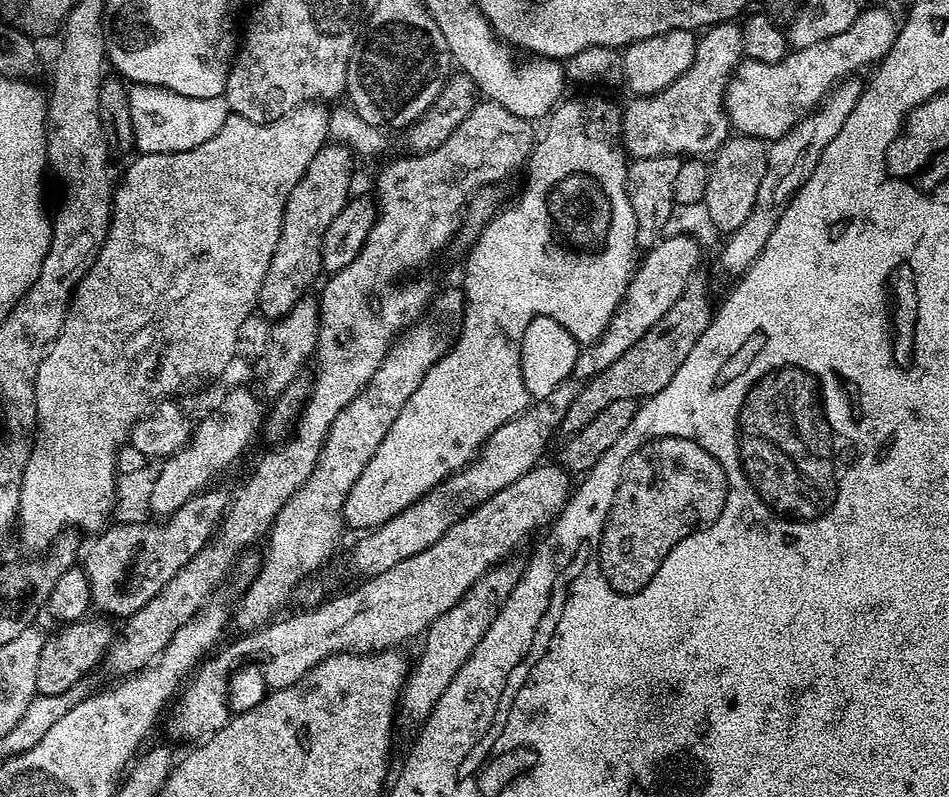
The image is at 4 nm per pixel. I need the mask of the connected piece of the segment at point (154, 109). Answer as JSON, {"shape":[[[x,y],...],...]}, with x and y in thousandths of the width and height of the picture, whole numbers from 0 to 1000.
{"shape":[[[152,108],[146,115],[150,128],[148,136],[145,130],[142,147],[142,177],[152,188],[162,188],[162,178],[165,191],[195,191],[213,183],[213,178],[226,173],[226,168],[234,163],[242,144],[236,120],[213,123],[194,119],[174,108]]]}

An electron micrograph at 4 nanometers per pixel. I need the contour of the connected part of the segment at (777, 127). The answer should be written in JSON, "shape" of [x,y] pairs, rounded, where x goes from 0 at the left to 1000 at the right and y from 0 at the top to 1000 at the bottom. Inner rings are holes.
{"shape":[[[916,10],[907,14],[900,29],[891,38],[887,38],[887,43],[860,53],[858,58],[831,64],[822,79],[808,80],[787,73],[781,74],[780,82],[771,93],[771,99],[767,102],[767,112],[763,114],[763,139],[767,143],[770,159],[777,167],[795,171],[798,176],[806,178],[824,173],[845,147],[852,144],[861,136],[865,125],[882,105],[902,93],[898,90],[904,89],[909,80],[918,82],[920,78],[930,75],[944,50],[946,25],[943,25],[932,10]]]}

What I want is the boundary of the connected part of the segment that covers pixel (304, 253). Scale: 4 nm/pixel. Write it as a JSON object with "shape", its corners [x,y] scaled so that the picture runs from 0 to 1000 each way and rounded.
{"shape":[[[355,178],[342,179],[341,184],[335,188],[335,193],[331,193],[322,218],[314,228],[314,233],[310,233],[310,238],[306,243],[299,265],[299,284],[295,302],[291,310],[289,324],[282,335],[282,343],[278,350],[272,378],[273,395],[278,395],[280,400],[287,402],[286,404],[294,404],[306,395],[308,385],[328,363],[325,360],[332,354],[333,345],[338,345],[337,315],[339,314],[341,295],[348,284],[348,279],[352,279],[352,274],[356,274],[356,269],[365,260],[369,250],[367,235],[371,231],[371,198],[373,198],[371,186]]]}

